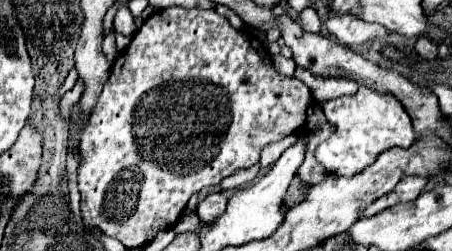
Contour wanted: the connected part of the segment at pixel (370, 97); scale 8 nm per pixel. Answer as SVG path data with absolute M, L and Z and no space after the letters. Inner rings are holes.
M361 85L355 95L343 95L319 103L327 123L335 123L335 133L315 149L315 159L333 175L352 177L371 165L389 147L411 147L415 131L411 117L401 101L391 95L379 95L375 89Z

